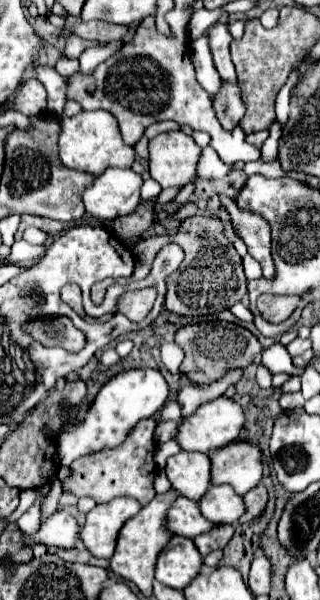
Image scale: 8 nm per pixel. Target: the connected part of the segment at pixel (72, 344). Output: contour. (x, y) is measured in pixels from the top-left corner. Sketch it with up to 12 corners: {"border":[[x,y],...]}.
{"border":[[65,316],[35,320],[27,330],[45,346],[79,352],[85,334]]}

